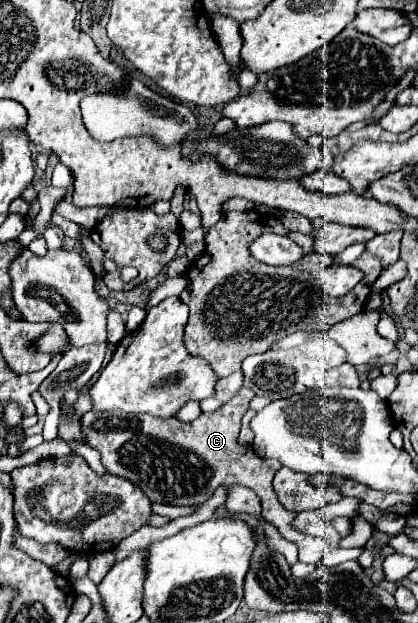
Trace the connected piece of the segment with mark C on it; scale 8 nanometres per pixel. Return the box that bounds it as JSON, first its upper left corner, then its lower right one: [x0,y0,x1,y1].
[80,387,296,525]

